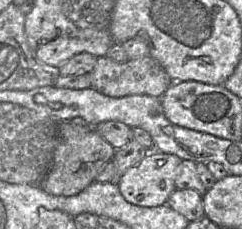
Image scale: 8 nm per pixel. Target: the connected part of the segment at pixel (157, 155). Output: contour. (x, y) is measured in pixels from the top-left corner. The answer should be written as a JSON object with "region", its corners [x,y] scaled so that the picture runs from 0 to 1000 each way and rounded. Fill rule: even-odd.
{"region":[[[624,655],[475,795],[508,860],[545,891],[591,904],[678,895],[727,830],[723,777],[748,707],[727,677]]]}

